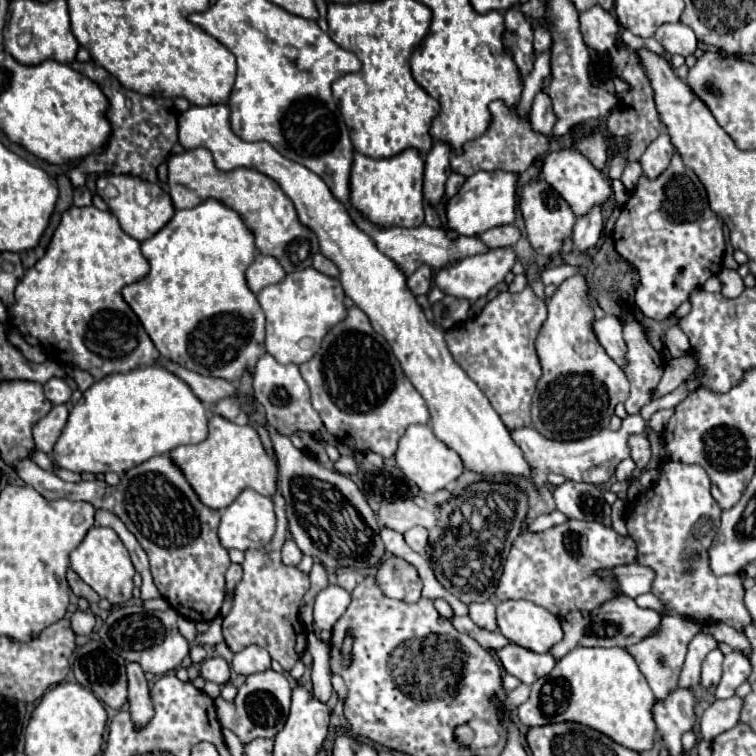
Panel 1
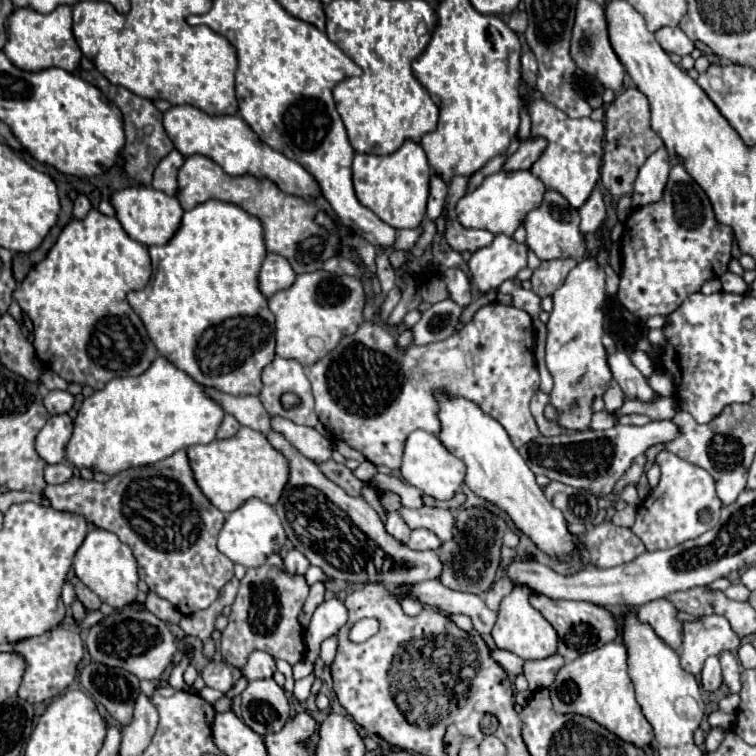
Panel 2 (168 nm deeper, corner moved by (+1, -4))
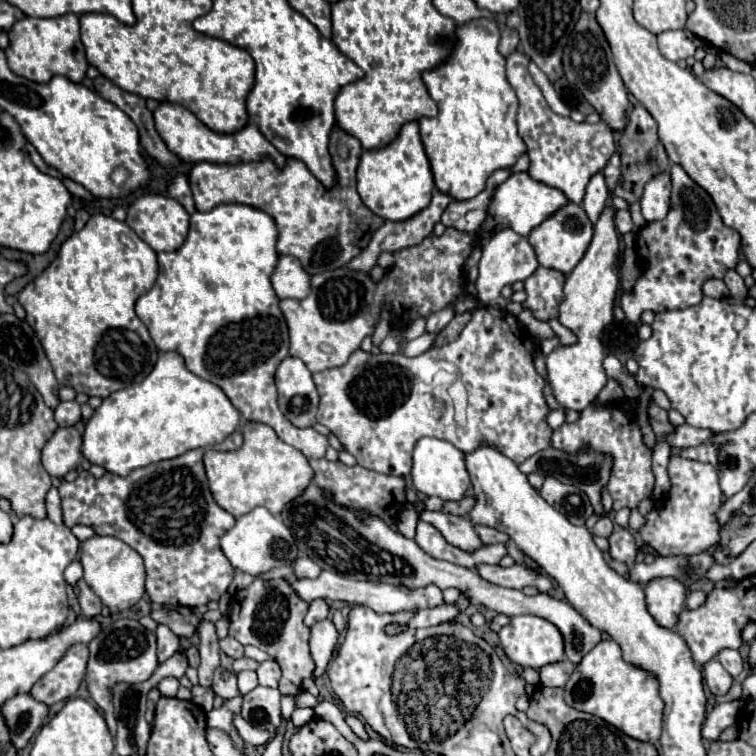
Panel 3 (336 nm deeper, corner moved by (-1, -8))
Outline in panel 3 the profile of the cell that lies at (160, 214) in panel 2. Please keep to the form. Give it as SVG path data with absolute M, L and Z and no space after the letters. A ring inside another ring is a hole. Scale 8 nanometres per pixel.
M142 194L136 198L126 212L126 224L146 242L150 244L156 252L172 252L182 246L182 242L188 236L188 220L190 214L170 196L162 194Z

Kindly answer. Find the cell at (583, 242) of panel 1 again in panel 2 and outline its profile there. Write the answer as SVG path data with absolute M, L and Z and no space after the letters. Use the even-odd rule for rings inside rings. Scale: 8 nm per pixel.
M594 188L594 190L592 190L590 198L584 202L584 206L582 206L578 212L580 212L580 218L582 218L580 230L582 230L584 234L596 232L596 230L602 226L602 222L604 222L604 218L606 218L606 206L604 206L600 188Z

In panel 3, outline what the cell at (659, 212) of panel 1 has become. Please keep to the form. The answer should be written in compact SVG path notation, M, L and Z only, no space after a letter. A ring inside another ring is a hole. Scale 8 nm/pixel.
M674 164L670 212L664 220L648 222L636 232L636 254L642 264L640 276L632 292L620 296L620 306L626 318L634 324L640 322L642 312L682 310L700 304L704 298L702 286L710 278L724 278L726 270L738 264L740 234L722 224L722 218L704 188L700 188L682 166Z

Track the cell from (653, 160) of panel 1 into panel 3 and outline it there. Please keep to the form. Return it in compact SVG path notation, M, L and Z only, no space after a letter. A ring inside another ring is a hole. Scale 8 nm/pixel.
M668 170L660 172L658 176L654 176L652 180L646 182L644 194L640 198L642 216L646 218L646 222L662 220L668 214L668 208L670 208L670 188L672 188L672 180L670 180Z

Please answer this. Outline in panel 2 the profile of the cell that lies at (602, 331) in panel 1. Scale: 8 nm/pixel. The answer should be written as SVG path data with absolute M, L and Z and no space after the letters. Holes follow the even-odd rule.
M618 350L618 352L610 354L608 364L610 364L610 370L612 370L612 378L618 382L618 386L622 388L622 392L628 400L640 400L640 402L648 404L656 398L656 392L648 386L646 378L630 362L626 352Z

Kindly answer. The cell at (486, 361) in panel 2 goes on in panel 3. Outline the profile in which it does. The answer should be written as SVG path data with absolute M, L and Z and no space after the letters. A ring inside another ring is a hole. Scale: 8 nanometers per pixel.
M488 306L478 308L472 314L472 320L464 326L458 340L444 346L432 346L414 358L402 352L372 354L358 348L344 366L328 368L312 376L320 394L316 420L342 442L344 450L350 452L360 466L382 474L406 476L412 468L412 450L424 436L446 440L462 452L474 452L480 442L494 444L504 456L512 458L516 464L522 464L532 454L550 446L552 428L546 426L546 414L550 408L542 394L544 380L536 374L532 364L532 348L528 348L534 344L530 344L528 334L514 332L518 328L520 322L514 314ZM456 380L460 380L468 392L468 422L464 426L456 424L452 398L448 394L448 386Z

